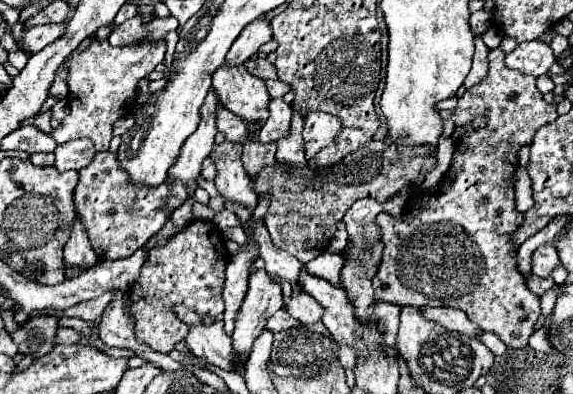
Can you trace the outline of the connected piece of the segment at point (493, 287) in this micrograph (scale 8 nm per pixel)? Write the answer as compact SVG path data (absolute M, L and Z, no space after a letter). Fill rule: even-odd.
M491 49L489 51L489 75L485 81L481 81L479 85L471 87L465 91L465 95L457 101L457 107L451 109L451 111L439 111L439 115L443 119L449 119L455 123L455 127L465 127L469 125L475 117L483 117L487 123L485 127L481 129L467 129L463 133L463 137L459 137L455 141L455 151L453 151L453 159L451 159L451 167L449 167L449 185L439 185L439 189L435 189L429 199L411 199L407 205L405 205L405 211L397 217L393 215L377 215L377 225L381 227L383 231L383 243L385 243L385 251L383 251L383 261L381 261L381 267L373 279L373 289L375 289L375 295L379 299L385 299L385 301L391 301L391 303L399 303L401 307L403 305L413 305L413 307L455 307L455 309L461 309L463 313L467 313L467 317L477 323L483 331L493 331L495 335L499 335L499 339L507 345L507 347L513 347L513 349L525 349L527 347L527 341L533 333L533 327L539 319L539 313L541 313L541 307L539 307L539 297L535 293L531 293L525 285L525 279L523 275L517 271L517 259L515 259L515 253L513 253L513 247L509 247L509 235L521 225L521 219L523 219L523 213L519 213L515 209L515 171L517 171L517 153L523 145L531 145L533 141L533 135L537 133L539 127L547 125L547 123L553 123L557 119L557 111L555 111L555 105L549 105L547 101L543 101L543 95L537 91L535 87L535 79L531 75L525 75L521 71L513 71L513 69L507 69L505 63L505 53L501 49Z

